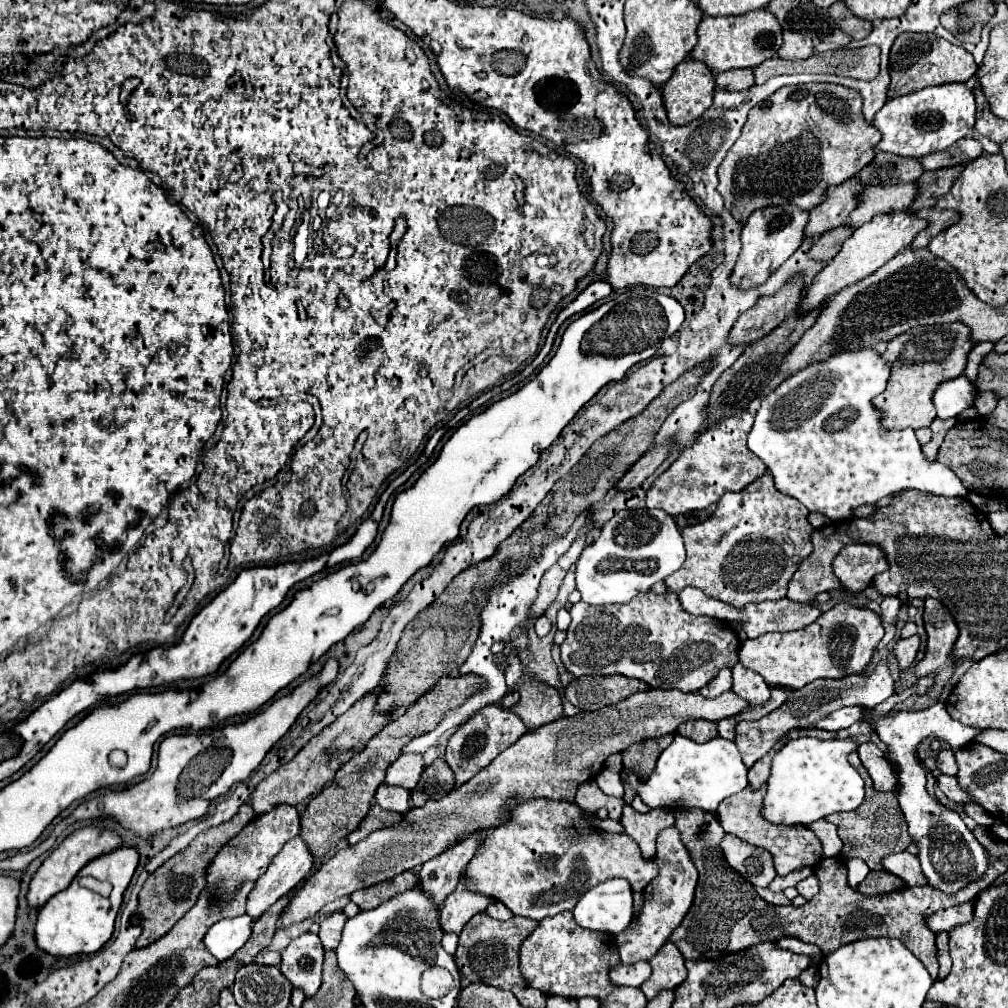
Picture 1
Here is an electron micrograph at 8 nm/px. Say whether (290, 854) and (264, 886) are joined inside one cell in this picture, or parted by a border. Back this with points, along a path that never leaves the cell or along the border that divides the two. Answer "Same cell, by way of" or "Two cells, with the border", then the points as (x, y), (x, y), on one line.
Same cell, by way of (278, 870)

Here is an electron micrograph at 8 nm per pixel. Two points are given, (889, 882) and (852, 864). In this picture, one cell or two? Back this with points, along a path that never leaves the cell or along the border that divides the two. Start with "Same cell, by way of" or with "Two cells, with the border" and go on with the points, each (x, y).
Two cells, with the border (856, 889), (859, 886), (859, 883), (862, 883), (865, 880), (865, 877), (867, 877), (867, 875), (870, 873), (870, 870)

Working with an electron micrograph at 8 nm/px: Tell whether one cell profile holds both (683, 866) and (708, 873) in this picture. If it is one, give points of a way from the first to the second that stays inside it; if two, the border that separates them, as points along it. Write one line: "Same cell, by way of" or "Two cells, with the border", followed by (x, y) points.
Two cells, with the border (670, 940), (674, 930), (681, 925), (685, 915), (687, 915), (692, 907), (698, 885), (697, 868), (687, 848), (681, 841), (678, 829), (674, 826)

